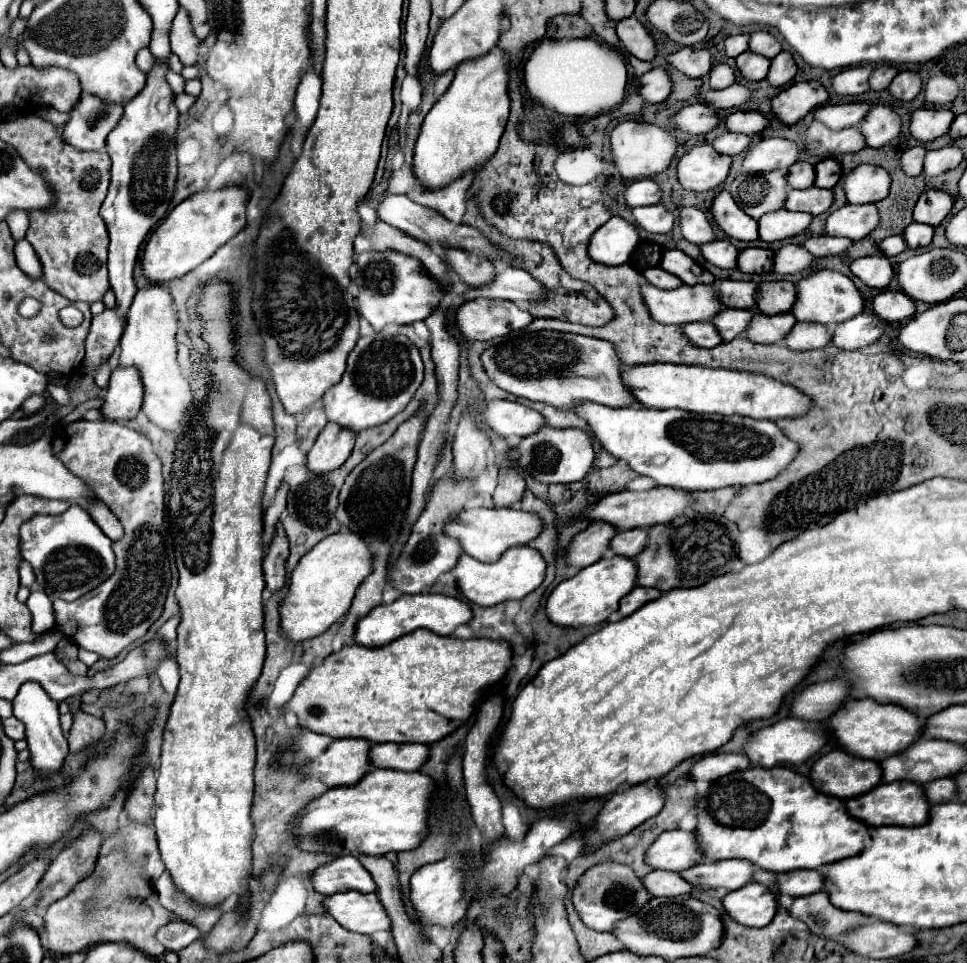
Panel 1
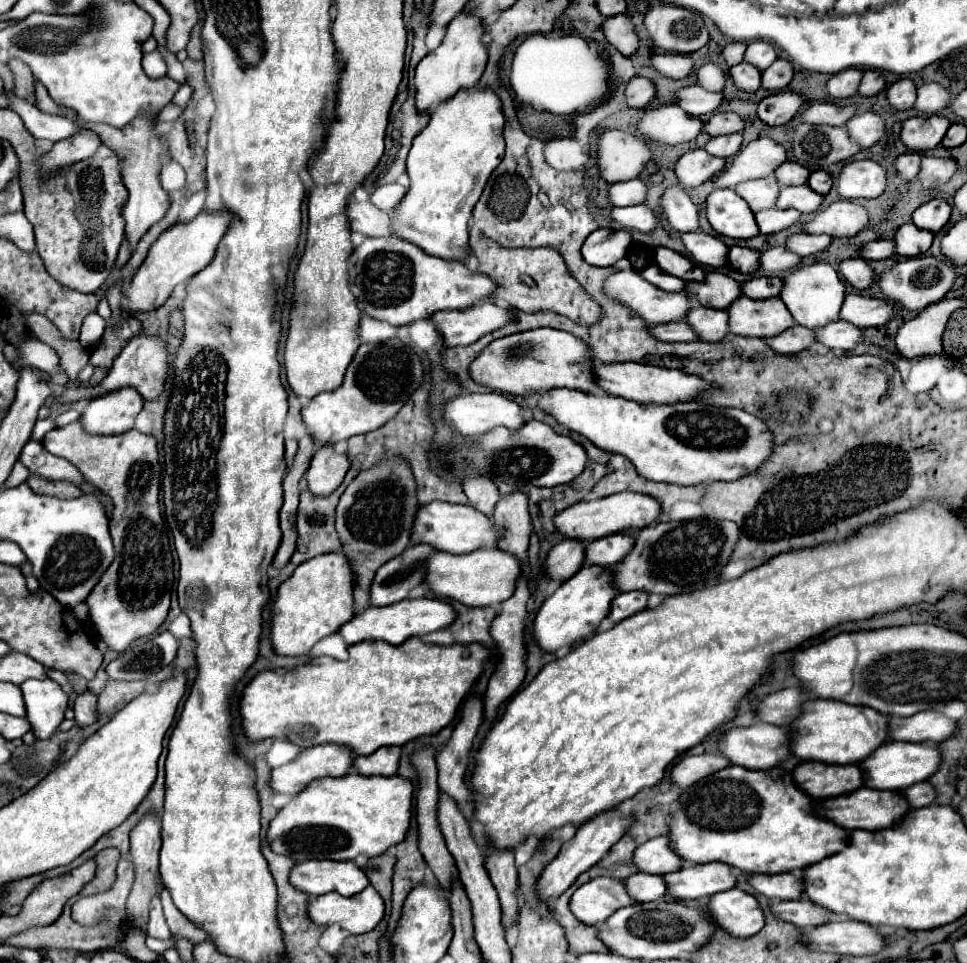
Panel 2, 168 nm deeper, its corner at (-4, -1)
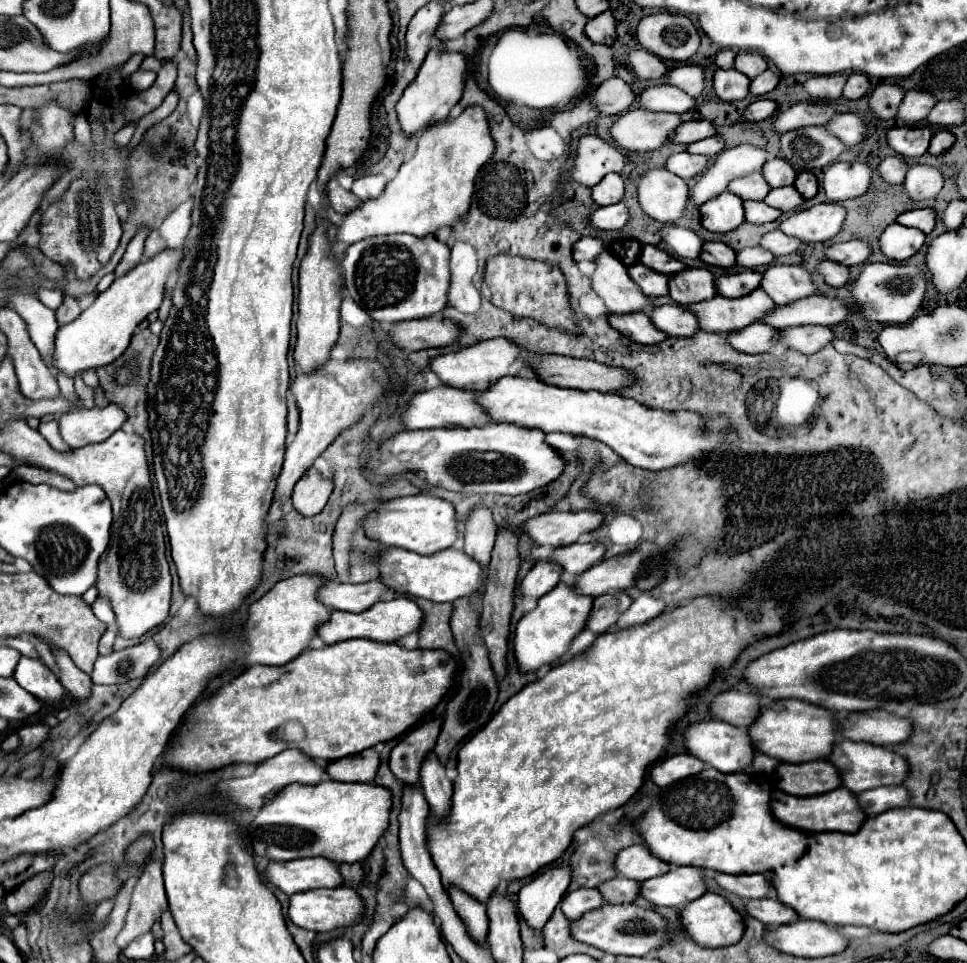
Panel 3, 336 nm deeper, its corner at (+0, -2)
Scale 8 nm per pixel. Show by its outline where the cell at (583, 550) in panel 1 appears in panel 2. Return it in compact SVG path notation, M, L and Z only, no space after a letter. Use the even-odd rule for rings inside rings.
M562 539L560 543L556 543L544 561L548 579L556 579L556 581L570 579L582 567L584 547L586 543L578 539Z

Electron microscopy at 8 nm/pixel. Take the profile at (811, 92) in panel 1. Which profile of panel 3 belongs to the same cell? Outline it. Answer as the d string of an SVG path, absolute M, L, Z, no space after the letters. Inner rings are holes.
M756 100L744 110L744 118L750 122L762 122L768 120L778 110L778 104L772 100Z

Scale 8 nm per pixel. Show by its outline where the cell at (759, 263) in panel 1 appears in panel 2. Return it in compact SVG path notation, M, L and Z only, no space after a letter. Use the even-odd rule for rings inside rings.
M730 247L728 251L728 259L726 265L734 271L742 271L742 273L754 273L760 263L758 263L760 253L754 249L746 249L746 247Z

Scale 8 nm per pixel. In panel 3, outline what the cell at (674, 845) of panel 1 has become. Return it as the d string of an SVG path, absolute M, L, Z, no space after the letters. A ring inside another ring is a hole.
M636 844L618 852L616 870L626 878L644 882L648 878L662 876L670 870L670 866L664 860L656 858L644 844Z

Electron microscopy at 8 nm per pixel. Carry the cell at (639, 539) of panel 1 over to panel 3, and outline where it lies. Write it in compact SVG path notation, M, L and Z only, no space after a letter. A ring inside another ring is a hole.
M592 540L592 542L584 542L584 544L576 542L570 546L556 548L550 554L550 560L558 562L564 570L560 581L573 584L582 572L586 572L588 568L592 568L594 564L604 560L604 554L606 554L606 546L598 540Z

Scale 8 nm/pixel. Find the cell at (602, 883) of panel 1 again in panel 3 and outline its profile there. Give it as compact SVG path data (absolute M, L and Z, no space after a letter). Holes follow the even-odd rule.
M578 888L568 892L562 900L562 912L568 916L568 920L578 920L584 912L596 910L600 906L604 906L604 896L598 888Z

